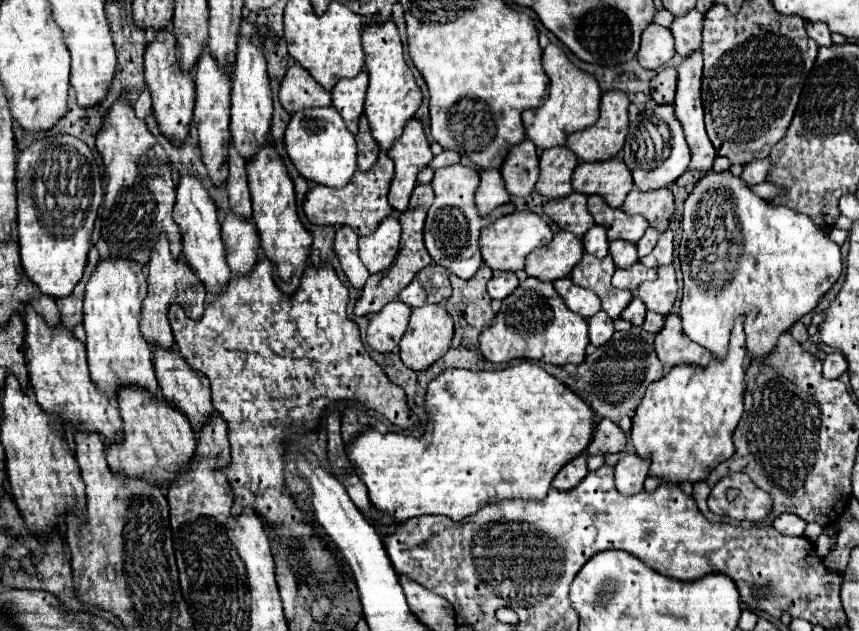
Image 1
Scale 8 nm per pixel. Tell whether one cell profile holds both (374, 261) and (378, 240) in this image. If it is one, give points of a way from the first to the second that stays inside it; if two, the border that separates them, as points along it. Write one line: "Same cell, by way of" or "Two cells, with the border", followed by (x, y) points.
Same cell, by way of (368, 252)

